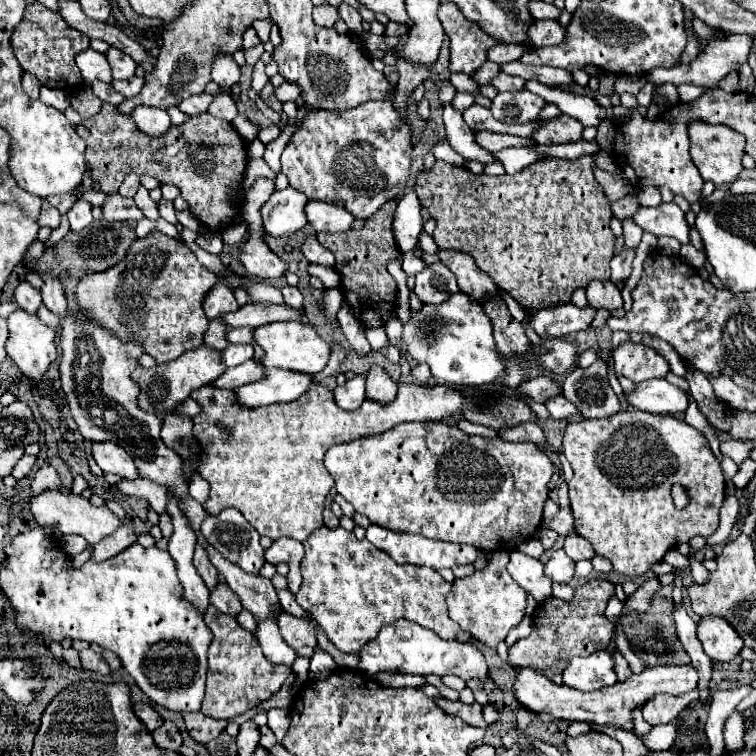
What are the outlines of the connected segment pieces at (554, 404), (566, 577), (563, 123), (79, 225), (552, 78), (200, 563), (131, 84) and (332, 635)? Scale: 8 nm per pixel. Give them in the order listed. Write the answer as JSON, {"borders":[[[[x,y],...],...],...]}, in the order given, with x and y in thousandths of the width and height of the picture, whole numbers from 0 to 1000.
{"borders":[[[[734,524],[734,529],[724,529],[721,537],[734,556],[750,556],[750,553],[766,548],[766,542],[747,524]]],[[[734,728],[726,743],[721,746],[721,762],[739,772],[753,772],[758,765],[761,743],[747,733],[747,728]]],[[[742,151],[731,159],[724,159],[710,175],[705,175],[705,183],[713,185],[713,190],[747,190],[769,185],[769,175],[771,164],[763,156]]],[[[102,265],[97,275],[89,280],[89,288],[94,294],[94,304],[110,304],[123,294],[120,286],[120,270],[115,265]]],[[[676,82],[676,85],[663,87],[663,95],[684,98],[684,101],[692,101],[694,106],[710,106],[721,114],[755,114],[755,111],[761,111],[755,95],[729,90],[729,87],[697,87],[689,82]]],[[[258,722],[258,738],[255,738],[255,749],[263,757],[263,762],[269,765],[271,775],[276,780],[282,780],[290,772],[290,759],[284,754],[284,749],[274,741],[274,730],[269,730],[269,722]]],[[[176,101],[171,106],[149,106],[149,116],[155,122],[160,122],[165,130],[181,127],[189,119],[189,114],[192,114],[192,103],[181,103],[181,101]]],[[[425,696],[401,717],[401,722],[401,772],[390,791],[401,807],[414,812],[446,860],[475,865],[485,849],[496,847],[507,825],[520,825],[528,817],[570,831],[586,847],[623,847],[623,841],[594,817],[589,788],[597,780],[597,772],[589,770],[578,754],[522,746],[522,741],[509,730],[501,730],[491,717],[472,714],[467,704],[454,698],[438,701]]]]}

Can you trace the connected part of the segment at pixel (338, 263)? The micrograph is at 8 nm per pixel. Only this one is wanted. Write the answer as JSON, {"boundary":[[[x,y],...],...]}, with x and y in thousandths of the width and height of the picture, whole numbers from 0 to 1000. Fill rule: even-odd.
{"boundary":[[[525,265],[509,267],[491,288],[485,288],[483,299],[475,304],[459,304],[448,310],[419,310],[422,323],[443,336],[443,357],[451,365],[454,389],[480,431],[509,429],[515,423],[515,413],[522,407],[525,373],[509,354],[517,341],[525,341],[530,336],[517,307],[522,272]]]}

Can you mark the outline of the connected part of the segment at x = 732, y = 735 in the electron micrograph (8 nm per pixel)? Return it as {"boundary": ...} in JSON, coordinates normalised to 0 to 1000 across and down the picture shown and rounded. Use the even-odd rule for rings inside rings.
{"boundary":[[[970,939],[970,944],[959,952],[956,974],[959,974],[962,995],[983,989],[983,942],[980,939]]]}

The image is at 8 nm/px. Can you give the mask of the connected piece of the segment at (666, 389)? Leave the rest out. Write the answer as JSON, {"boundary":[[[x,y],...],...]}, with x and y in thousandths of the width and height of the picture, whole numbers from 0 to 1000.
{"boundary":[[[856,503],[843,508],[837,521],[827,521],[832,534],[861,548],[901,548],[911,537],[911,519],[882,503]]]}

